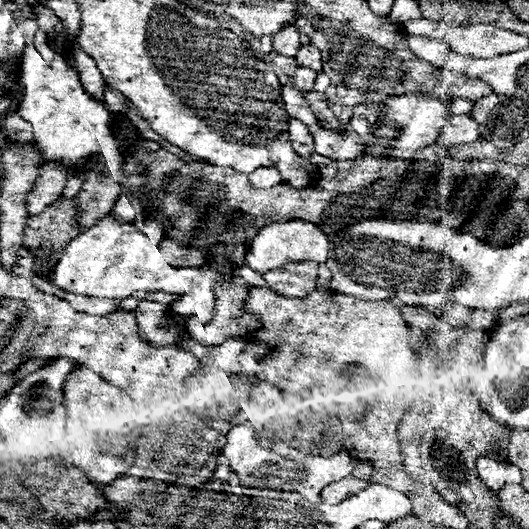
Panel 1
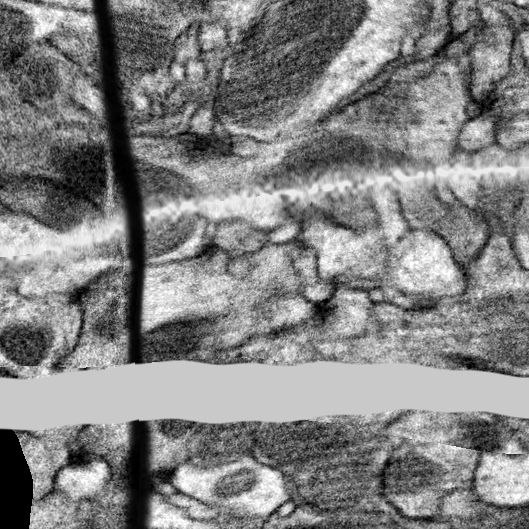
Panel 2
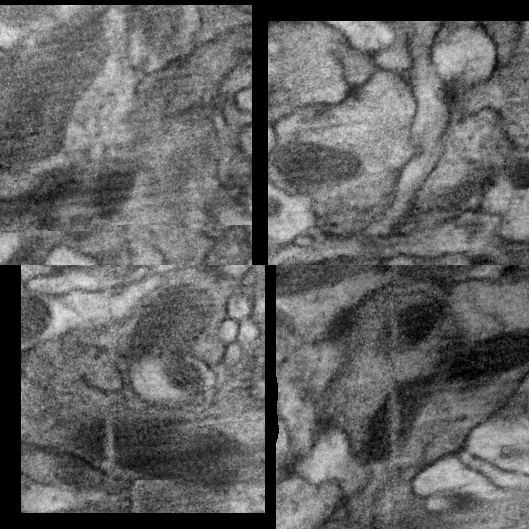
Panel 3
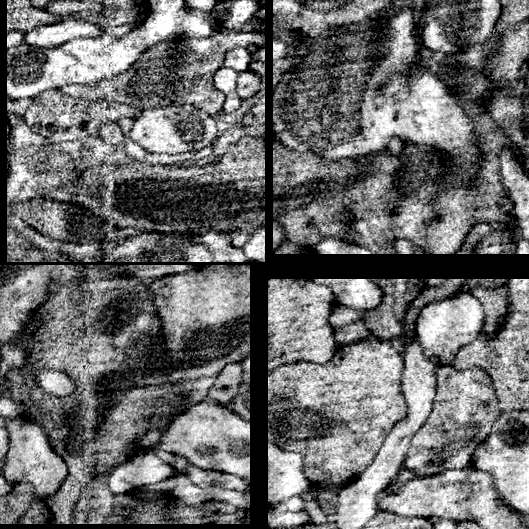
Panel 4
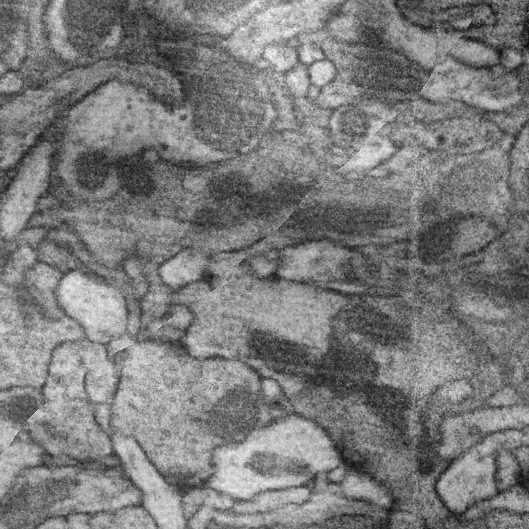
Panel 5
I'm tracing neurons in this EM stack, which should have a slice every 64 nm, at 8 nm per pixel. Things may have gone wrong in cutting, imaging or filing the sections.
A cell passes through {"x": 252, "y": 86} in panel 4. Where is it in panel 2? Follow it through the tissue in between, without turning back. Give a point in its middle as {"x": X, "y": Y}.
{"x": 196, "y": 70}

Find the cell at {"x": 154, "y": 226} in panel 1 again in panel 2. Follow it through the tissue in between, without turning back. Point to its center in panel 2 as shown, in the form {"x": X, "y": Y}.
{"x": 386, "y": 202}

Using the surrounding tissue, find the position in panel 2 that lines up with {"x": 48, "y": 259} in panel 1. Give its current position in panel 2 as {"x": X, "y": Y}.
{"x": 461, "y": 255}

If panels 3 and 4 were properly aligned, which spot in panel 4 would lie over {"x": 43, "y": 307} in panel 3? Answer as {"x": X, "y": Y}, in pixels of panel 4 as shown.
{"x": 42, "y": 54}

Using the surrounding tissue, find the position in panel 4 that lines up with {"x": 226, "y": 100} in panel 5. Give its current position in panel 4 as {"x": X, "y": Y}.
{"x": 321, "y": 100}

